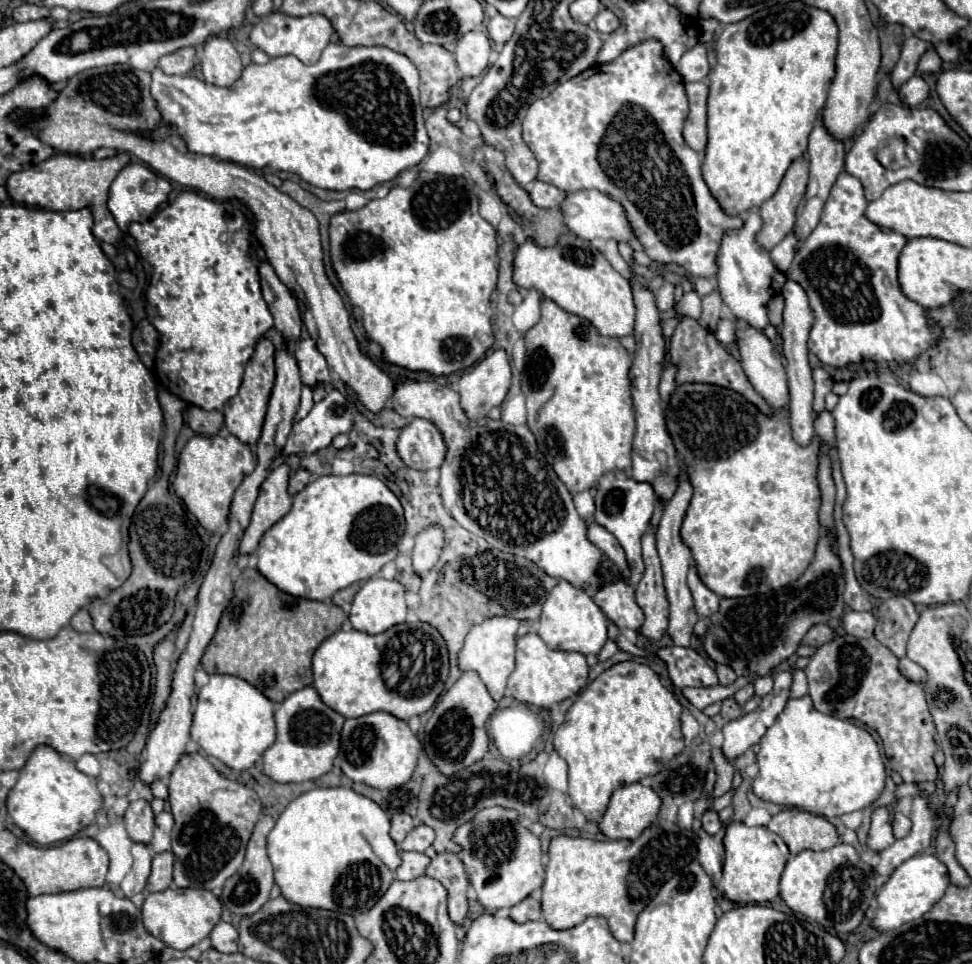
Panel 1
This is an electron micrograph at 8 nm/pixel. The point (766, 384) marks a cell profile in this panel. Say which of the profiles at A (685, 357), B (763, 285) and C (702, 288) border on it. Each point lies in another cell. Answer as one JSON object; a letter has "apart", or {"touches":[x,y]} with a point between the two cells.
{"A":{"touches":[752,385]},"B":{"touches":[750,325]},"C":"apart"}

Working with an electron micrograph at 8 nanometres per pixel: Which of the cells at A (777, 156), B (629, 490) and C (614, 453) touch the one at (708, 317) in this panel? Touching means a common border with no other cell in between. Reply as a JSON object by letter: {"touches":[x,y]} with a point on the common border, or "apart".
{"A":"apart","B":"apart","C":"apart"}

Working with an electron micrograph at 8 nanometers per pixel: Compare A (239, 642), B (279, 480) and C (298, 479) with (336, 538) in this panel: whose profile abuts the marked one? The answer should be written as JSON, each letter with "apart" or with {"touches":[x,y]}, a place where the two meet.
{"A":{"touches":[285,591]},"B":{"touches":[273,524]},"C":{"touches":[305,486]}}

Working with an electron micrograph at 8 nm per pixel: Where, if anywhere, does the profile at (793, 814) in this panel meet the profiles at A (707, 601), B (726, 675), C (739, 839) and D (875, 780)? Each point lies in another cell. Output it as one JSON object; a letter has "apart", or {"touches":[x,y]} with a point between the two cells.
{"A":"apart","B":"apart","C":{"touches":[781,839]},"D":{"touches":[809,811]}}

